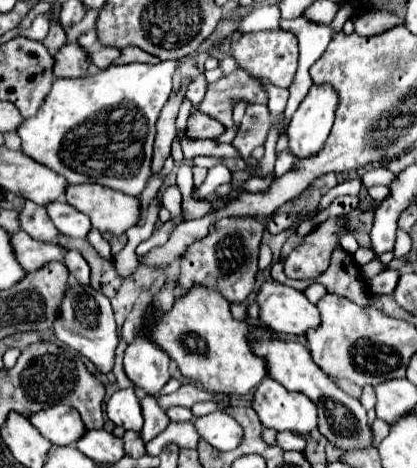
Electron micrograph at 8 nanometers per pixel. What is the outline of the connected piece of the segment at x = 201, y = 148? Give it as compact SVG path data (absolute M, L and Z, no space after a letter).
M185 129L180 134L180 144L184 155L189 155L189 159L200 155L218 158L239 157L239 152L231 144L216 143L214 140L190 140Z

